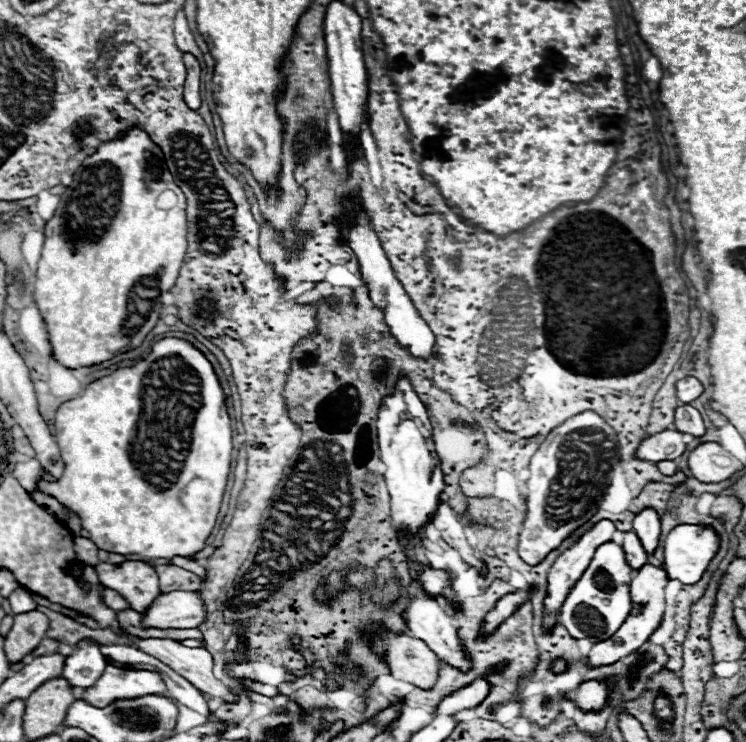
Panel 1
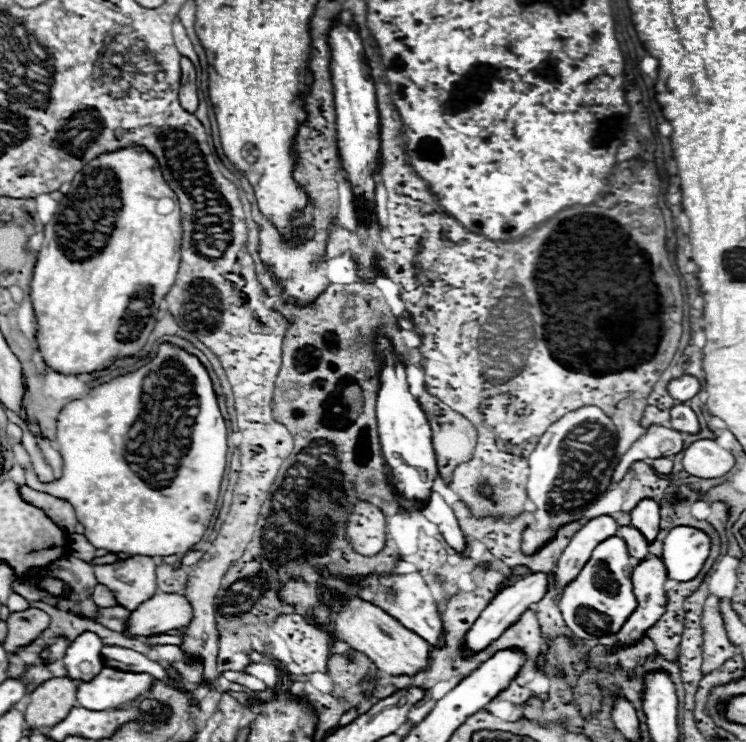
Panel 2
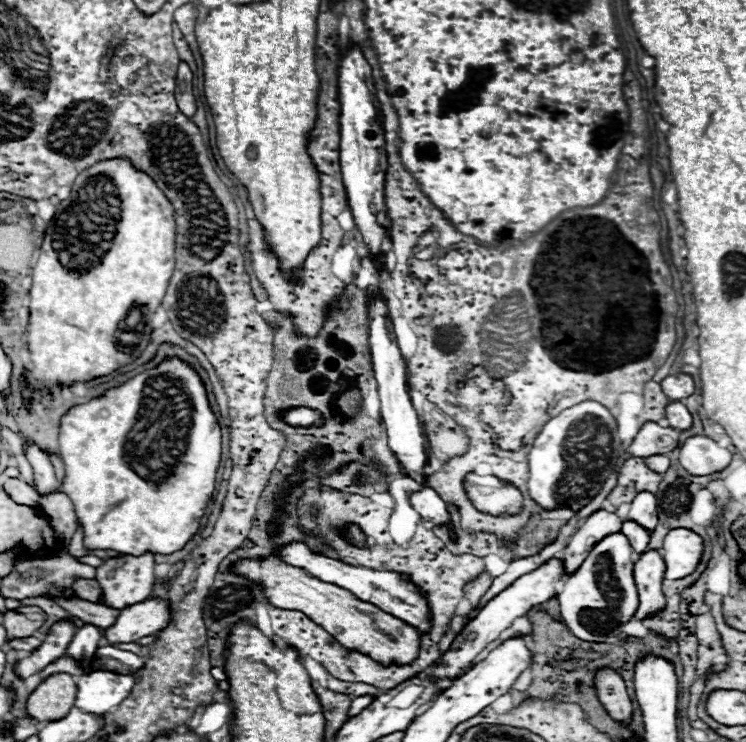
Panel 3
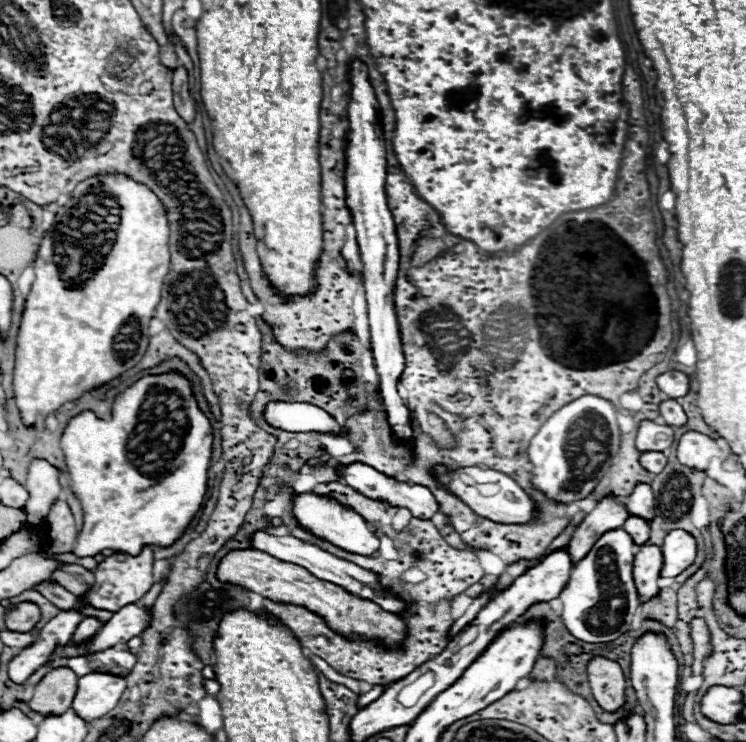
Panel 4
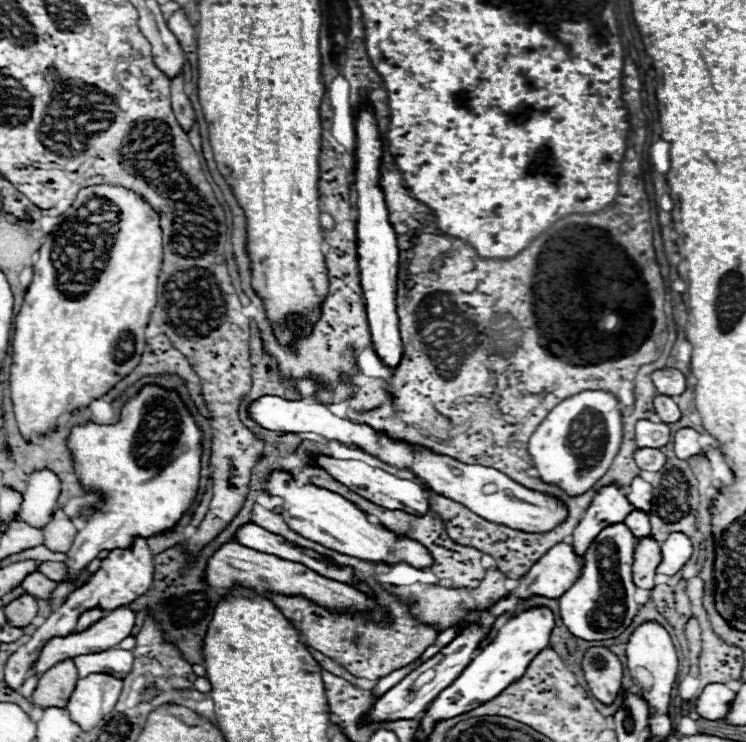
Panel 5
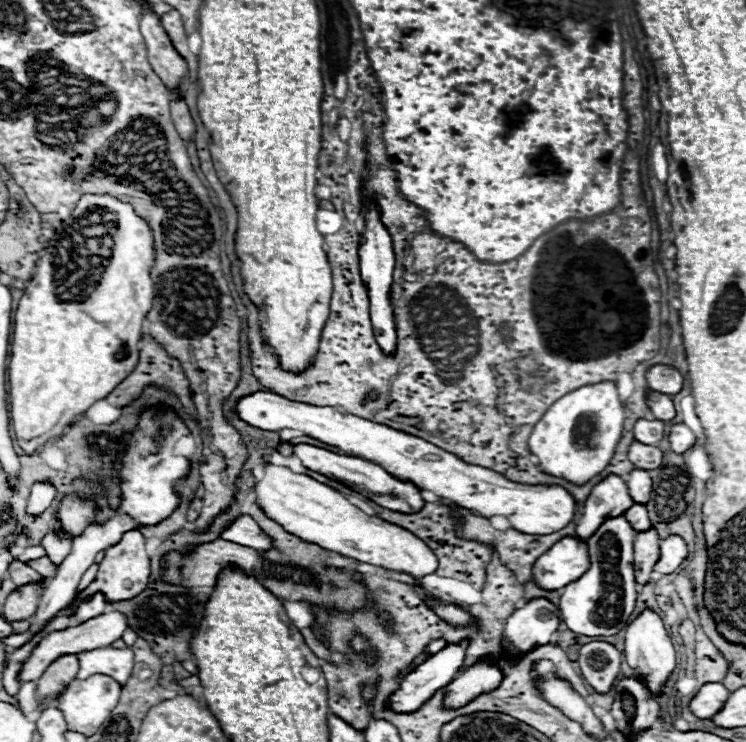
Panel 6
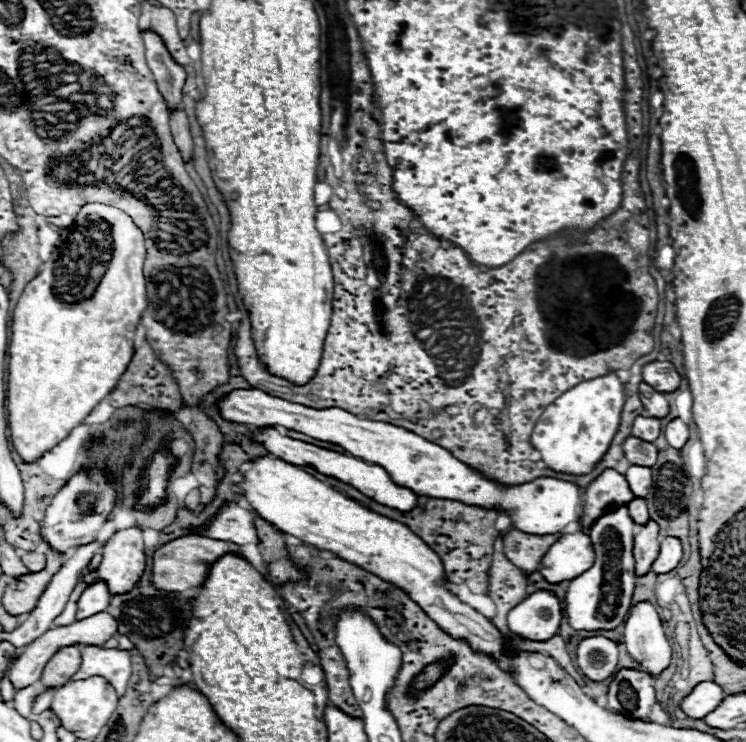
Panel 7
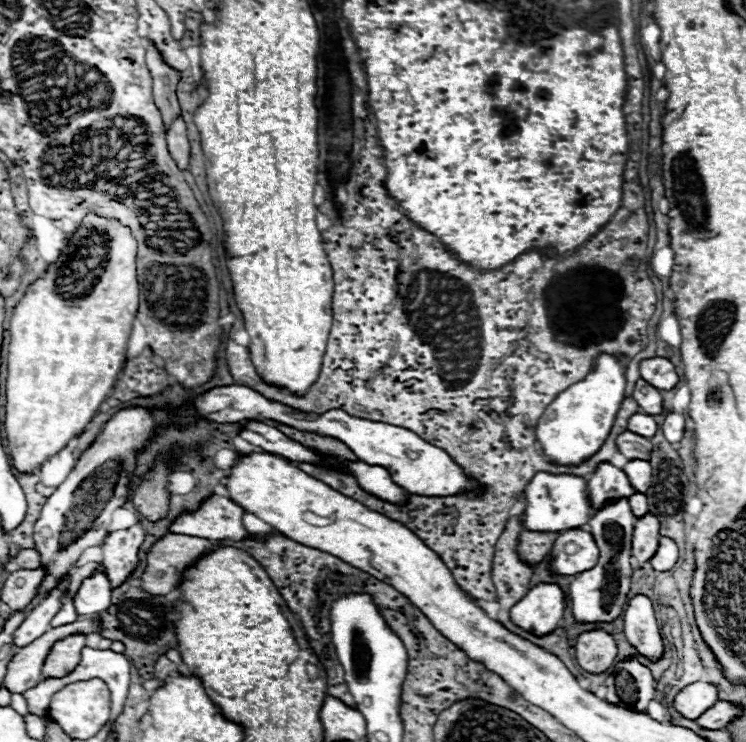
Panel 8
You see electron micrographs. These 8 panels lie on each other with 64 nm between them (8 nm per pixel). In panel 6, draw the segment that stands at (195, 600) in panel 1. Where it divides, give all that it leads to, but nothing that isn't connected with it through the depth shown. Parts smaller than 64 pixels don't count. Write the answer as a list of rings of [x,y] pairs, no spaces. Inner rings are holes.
[[[108,612],[108,614],[96,616],[96,618],[92,618],[92,620],[84,622],[84,624],[80,624],[80,626],[70,626],[70,628],[60,630],[60,632],[50,632],[48,636],[42,638],[42,642],[34,648],[32,656],[24,662],[22,672],[20,672],[20,674],[22,674],[20,680],[22,680],[22,682],[38,680],[38,678],[46,672],[48,664],[52,664],[54,660],[58,660],[58,656],[64,656],[64,654],[80,654],[80,652],[90,650],[90,648],[104,648],[104,646],[108,648],[112,642],[120,640],[126,630],[128,630],[128,620],[126,620],[126,616],[124,616],[122,612]]]

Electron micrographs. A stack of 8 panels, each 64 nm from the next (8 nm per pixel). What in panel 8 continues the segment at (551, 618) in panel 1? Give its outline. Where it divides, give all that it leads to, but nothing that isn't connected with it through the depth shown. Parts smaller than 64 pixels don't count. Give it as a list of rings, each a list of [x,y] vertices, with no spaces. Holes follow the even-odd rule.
[[[604,462],[596,468],[596,472],[588,480],[588,492],[590,492],[590,504],[594,504],[594,512],[602,508],[602,504],[608,504],[610,500],[618,500],[618,496],[632,496],[634,488],[630,486],[628,476],[624,470]]]

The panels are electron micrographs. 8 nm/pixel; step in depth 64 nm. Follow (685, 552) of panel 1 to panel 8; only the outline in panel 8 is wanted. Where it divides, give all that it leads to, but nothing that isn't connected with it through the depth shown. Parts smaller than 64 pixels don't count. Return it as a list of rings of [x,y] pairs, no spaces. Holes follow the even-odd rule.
[[[662,536],[658,542],[658,552],[650,558],[650,566],[656,572],[666,572],[678,562],[678,558],[680,558],[680,550],[674,544],[674,540]]]

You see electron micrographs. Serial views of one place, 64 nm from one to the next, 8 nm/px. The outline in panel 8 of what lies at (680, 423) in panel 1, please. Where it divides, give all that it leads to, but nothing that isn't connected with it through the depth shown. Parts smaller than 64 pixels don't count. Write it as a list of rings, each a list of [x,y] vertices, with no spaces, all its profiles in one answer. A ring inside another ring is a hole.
[[[640,378],[640,380],[636,382],[632,396],[634,396],[634,400],[640,404],[640,408],[642,408],[644,412],[650,412],[652,416],[664,412],[664,402],[662,402],[660,390],[656,390],[654,386],[650,386],[646,380]]]

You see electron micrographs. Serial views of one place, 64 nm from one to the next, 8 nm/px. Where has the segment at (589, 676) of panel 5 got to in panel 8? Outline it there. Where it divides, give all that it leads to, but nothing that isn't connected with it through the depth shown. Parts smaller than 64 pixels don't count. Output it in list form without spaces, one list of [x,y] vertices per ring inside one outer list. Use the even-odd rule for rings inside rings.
[[[604,630],[584,632],[576,640],[576,662],[590,674],[602,674],[616,662],[616,642]]]

